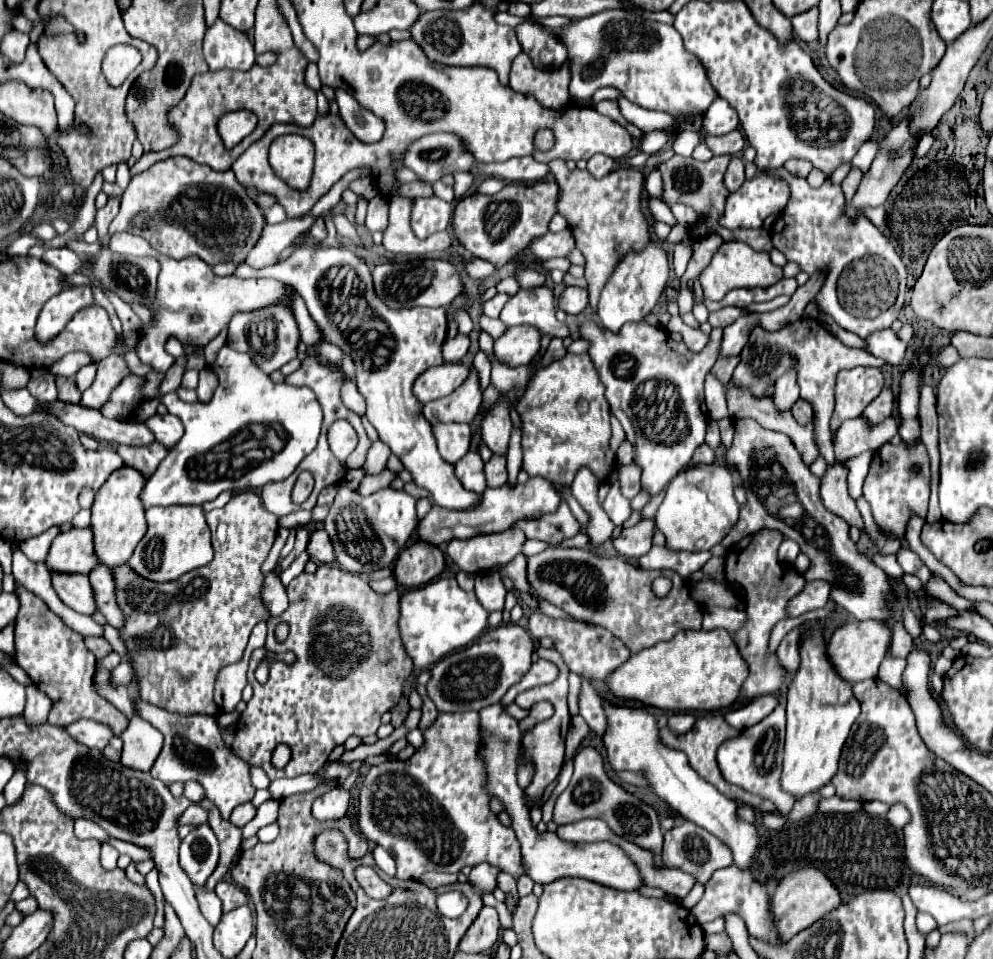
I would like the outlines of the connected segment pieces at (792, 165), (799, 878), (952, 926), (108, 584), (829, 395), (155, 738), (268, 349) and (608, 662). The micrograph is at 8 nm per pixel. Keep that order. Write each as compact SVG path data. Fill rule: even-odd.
M788 160L788 162L784 164L784 168L786 168L788 172L792 172L792 174L798 174L798 176L806 178L806 176L810 174L810 170L812 170L812 164L806 162L806 160Z
M806 866L802 870L788 874L786 878L780 880L780 884L776 886L776 890L772 894L772 910L774 910L774 918L776 918L776 926L778 926L776 930L780 934L780 940L784 940L784 942L790 940L800 930L814 924L816 920L820 920L822 916L826 916L830 910L838 908L840 904L842 904L842 900L840 900L836 886L824 874L820 874L820 870Z
M964 918L964 920L958 920L958 922L950 922L946 926L938 926L938 930L942 934L948 934L948 932L962 932L968 936L968 940L972 942L972 938L976 938L976 932L974 932L974 926L972 926L972 920Z
M96 566L90 572L90 582L96 592L96 602L98 602L98 612L106 616L110 626L116 630L124 628L124 614L116 602L116 584L114 584L114 574L106 566Z
M798 320L794 324L784 326L778 332L766 332L762 328L754 328L746 348L740 354L740 364L734 370L734 382L740 386L750 388L756 396L764 396L764 384L774 382L780 374L788 368L798 370L798 384L800 384L800 398L808 400L814 408L814 428L816 428L816 444L820 446L820 456L826 458L828 464L834 464L834 450L832 450L832 432L830 432L830 418L834 406L834 388L836 388L836 374L842 368L856 368L856 366L874 366L882 368L884 358L876 358L866 354L864 350L850 348L842 344L836 336L828 334L818 320Z
M134 712L128 728L124 734L120 734L120 738L124 740L122 764L132 770L150 772L162 748L162 734L148 720L140 718L138 712Z
M272 306L272 308L264 308L264 310L256 310L256 312L236 314L230 320L228 338L226 338L228 346L248 354L256 362L256 366L260 366L260 370L264 370L266 374L280 370L286 362L296 358L298 340L300 340L300 334L298 334L294 316L284 306Z
M540 612L530 614L530 634L532 636L550 636L554 640L554 648L564 656L564 662L568 664L570 672L584 676L588 680L604 680L610 672L614 672L620 664L624 664L630 656L630 650L620 642L616 636L612 636L608 630L590 626L576 620L564 620L564 618L550 618Z

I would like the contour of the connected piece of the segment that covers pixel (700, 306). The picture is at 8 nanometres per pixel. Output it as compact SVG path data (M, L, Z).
M696 284L694 286L696 288L696 292L694 292L694 316L696 316L696 320L698 322L706 322L708 320L708 310L706 310L706 306L704 306L704 302L702 302L702 288Z

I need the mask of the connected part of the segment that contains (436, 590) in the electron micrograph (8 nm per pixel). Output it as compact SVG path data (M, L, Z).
M442 578L442 580L432 580L428 582L424 588L416 588L416 590L408 590L402 600L400 600L400 634L406 646L408 656L414 660L414 668L418 670L426 670L430 668L434 662L438 662L440 658L444 658L446 654L464 648L468 644L472 644L488 626L486 618L488 612L484 610L484 606L478 602L474 592L464 592L454 578Z

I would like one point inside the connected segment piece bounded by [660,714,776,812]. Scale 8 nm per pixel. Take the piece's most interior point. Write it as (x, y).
(700, 744)

